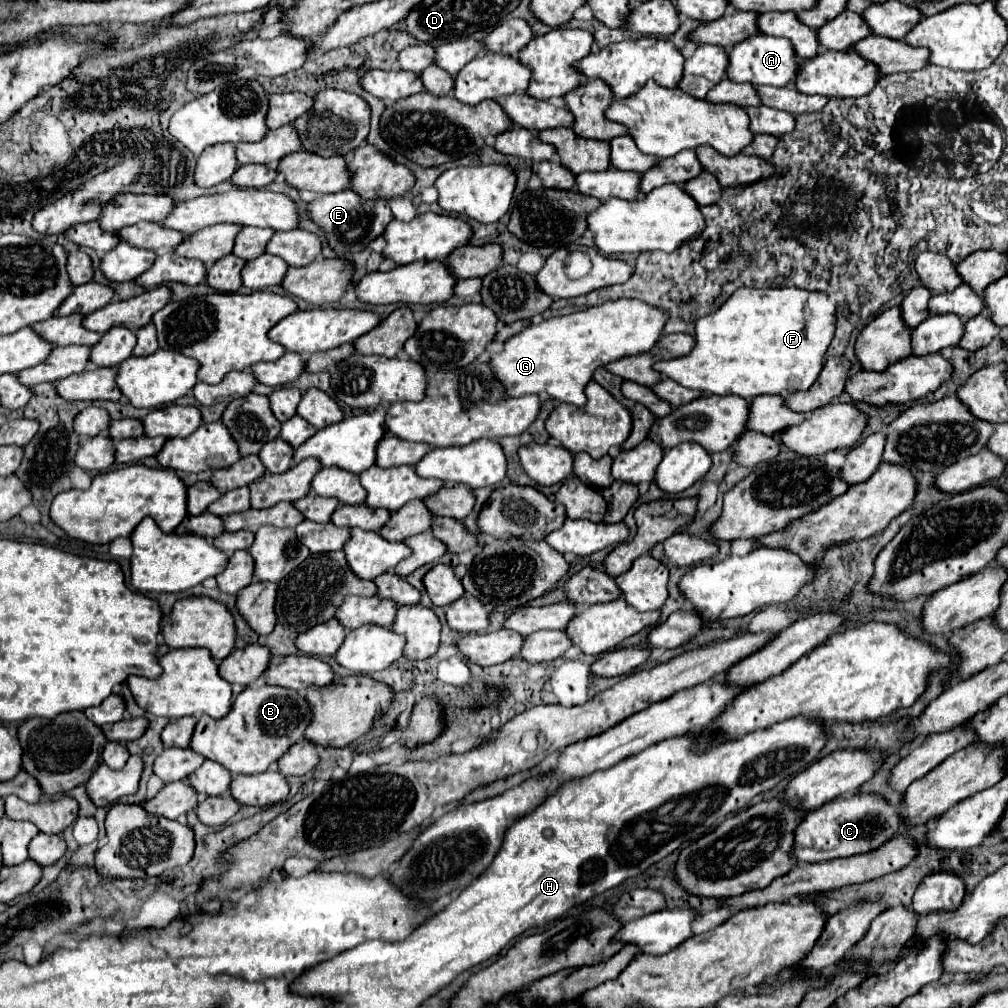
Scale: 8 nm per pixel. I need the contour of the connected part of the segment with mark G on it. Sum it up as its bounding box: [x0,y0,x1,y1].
[489,300,665,406]

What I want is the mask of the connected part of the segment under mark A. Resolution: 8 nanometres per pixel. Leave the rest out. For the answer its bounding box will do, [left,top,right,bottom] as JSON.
[725,34,795,86]

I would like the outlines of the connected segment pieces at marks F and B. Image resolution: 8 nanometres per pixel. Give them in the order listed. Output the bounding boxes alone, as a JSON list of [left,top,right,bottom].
[[653,288,835,400],[189,684,311,774]]

